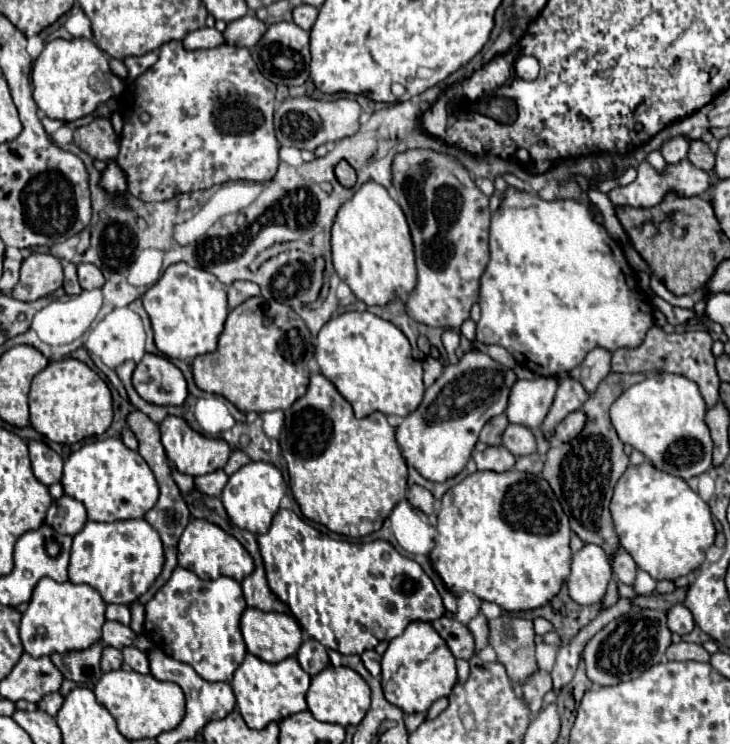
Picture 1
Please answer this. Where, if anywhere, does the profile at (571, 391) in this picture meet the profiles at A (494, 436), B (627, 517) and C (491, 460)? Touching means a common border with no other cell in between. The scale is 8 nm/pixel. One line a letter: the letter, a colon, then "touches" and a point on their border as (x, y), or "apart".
A: apart
B: apart
C: apart

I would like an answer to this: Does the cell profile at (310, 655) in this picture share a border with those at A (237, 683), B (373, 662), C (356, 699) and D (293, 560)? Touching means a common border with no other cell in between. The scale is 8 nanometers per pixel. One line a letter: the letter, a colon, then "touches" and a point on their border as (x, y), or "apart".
A: touches (301, 667)
B: apart
C: touches (321, 671)
D: touches (318, 641)

